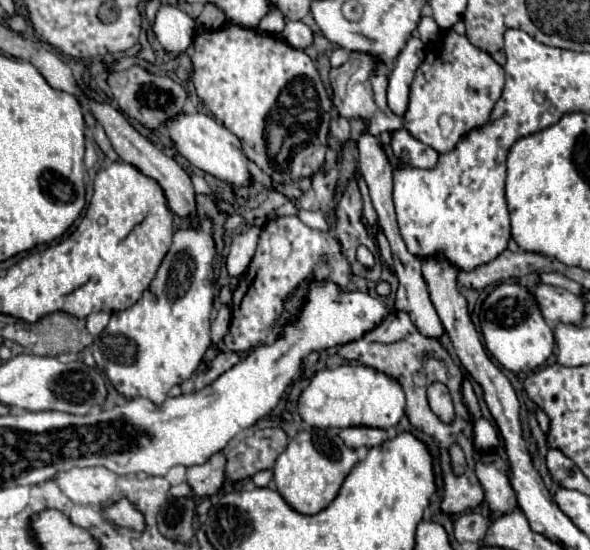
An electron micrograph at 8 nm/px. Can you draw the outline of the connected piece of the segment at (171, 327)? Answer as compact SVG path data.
M204 220L198 230L176 230L172 246L164 256L162 266L158 268L150 288L142 294L142 298L134 306L122 312L114 312L108 326L94 340L92 352L96 362L100 362L106 378L124 398L148 398L156 406L160 406L168 398L170 388L192 378L198 366L202 364L202 358L210 348L210 310L214 302L212 288L214 254L216 248L208 220Z

